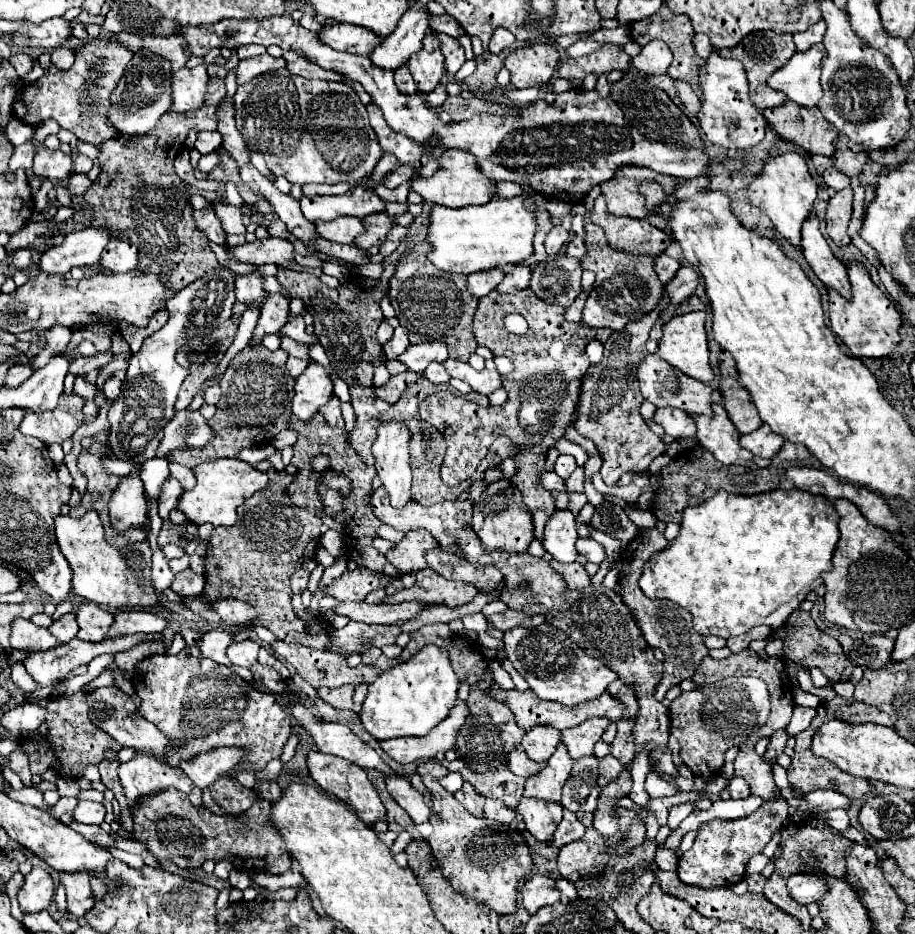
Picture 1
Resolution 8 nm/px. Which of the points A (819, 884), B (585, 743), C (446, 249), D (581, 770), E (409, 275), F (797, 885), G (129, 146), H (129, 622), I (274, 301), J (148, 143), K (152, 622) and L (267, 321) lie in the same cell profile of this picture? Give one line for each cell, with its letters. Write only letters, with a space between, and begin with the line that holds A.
A F
B
C
D
E
G J
H K
I L

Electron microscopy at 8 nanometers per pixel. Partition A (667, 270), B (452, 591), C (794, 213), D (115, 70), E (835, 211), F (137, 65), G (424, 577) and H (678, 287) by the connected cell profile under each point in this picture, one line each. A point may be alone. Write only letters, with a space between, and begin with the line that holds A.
A
B G
C
D
E
F
H

